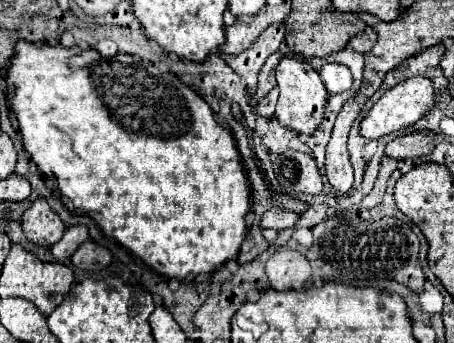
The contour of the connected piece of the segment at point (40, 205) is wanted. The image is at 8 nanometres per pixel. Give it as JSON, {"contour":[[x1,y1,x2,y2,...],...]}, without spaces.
{"contour":[[38,197,24,211,22,229,24,229,24,235,32,243,42,245,42,247,50,247,52,243,60,241,66,227,62,223,62,219,58,217,58,213,52,211,48,201,44,197]]}

